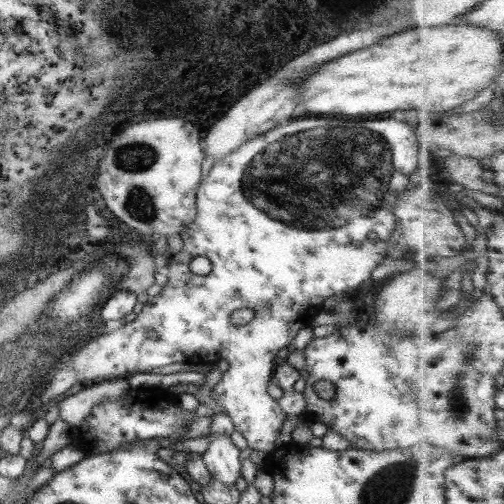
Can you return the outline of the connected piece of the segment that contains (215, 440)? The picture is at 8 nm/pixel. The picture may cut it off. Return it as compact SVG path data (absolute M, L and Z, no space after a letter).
M209 435L207 449L200 456L202 463L207 466L211 479L219 481L225 487L235 485L239 478L239 451L231 443L227 435Z

